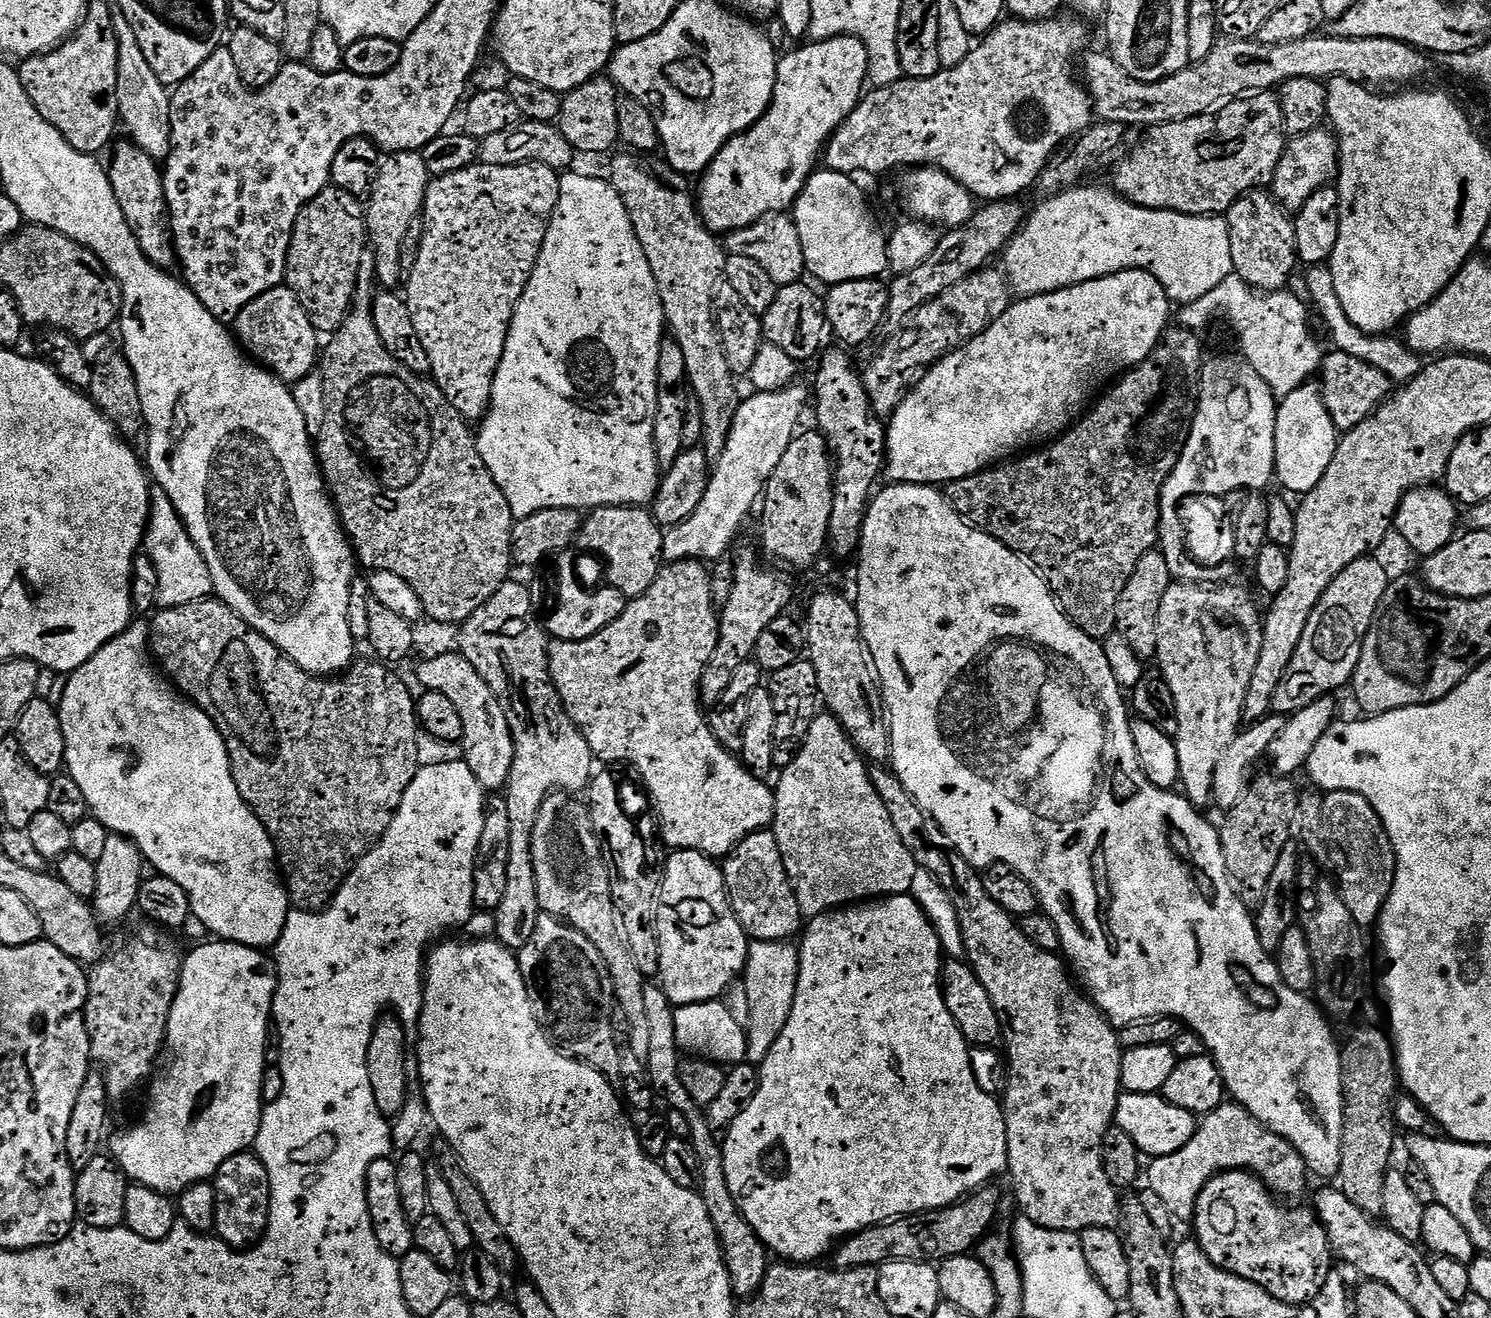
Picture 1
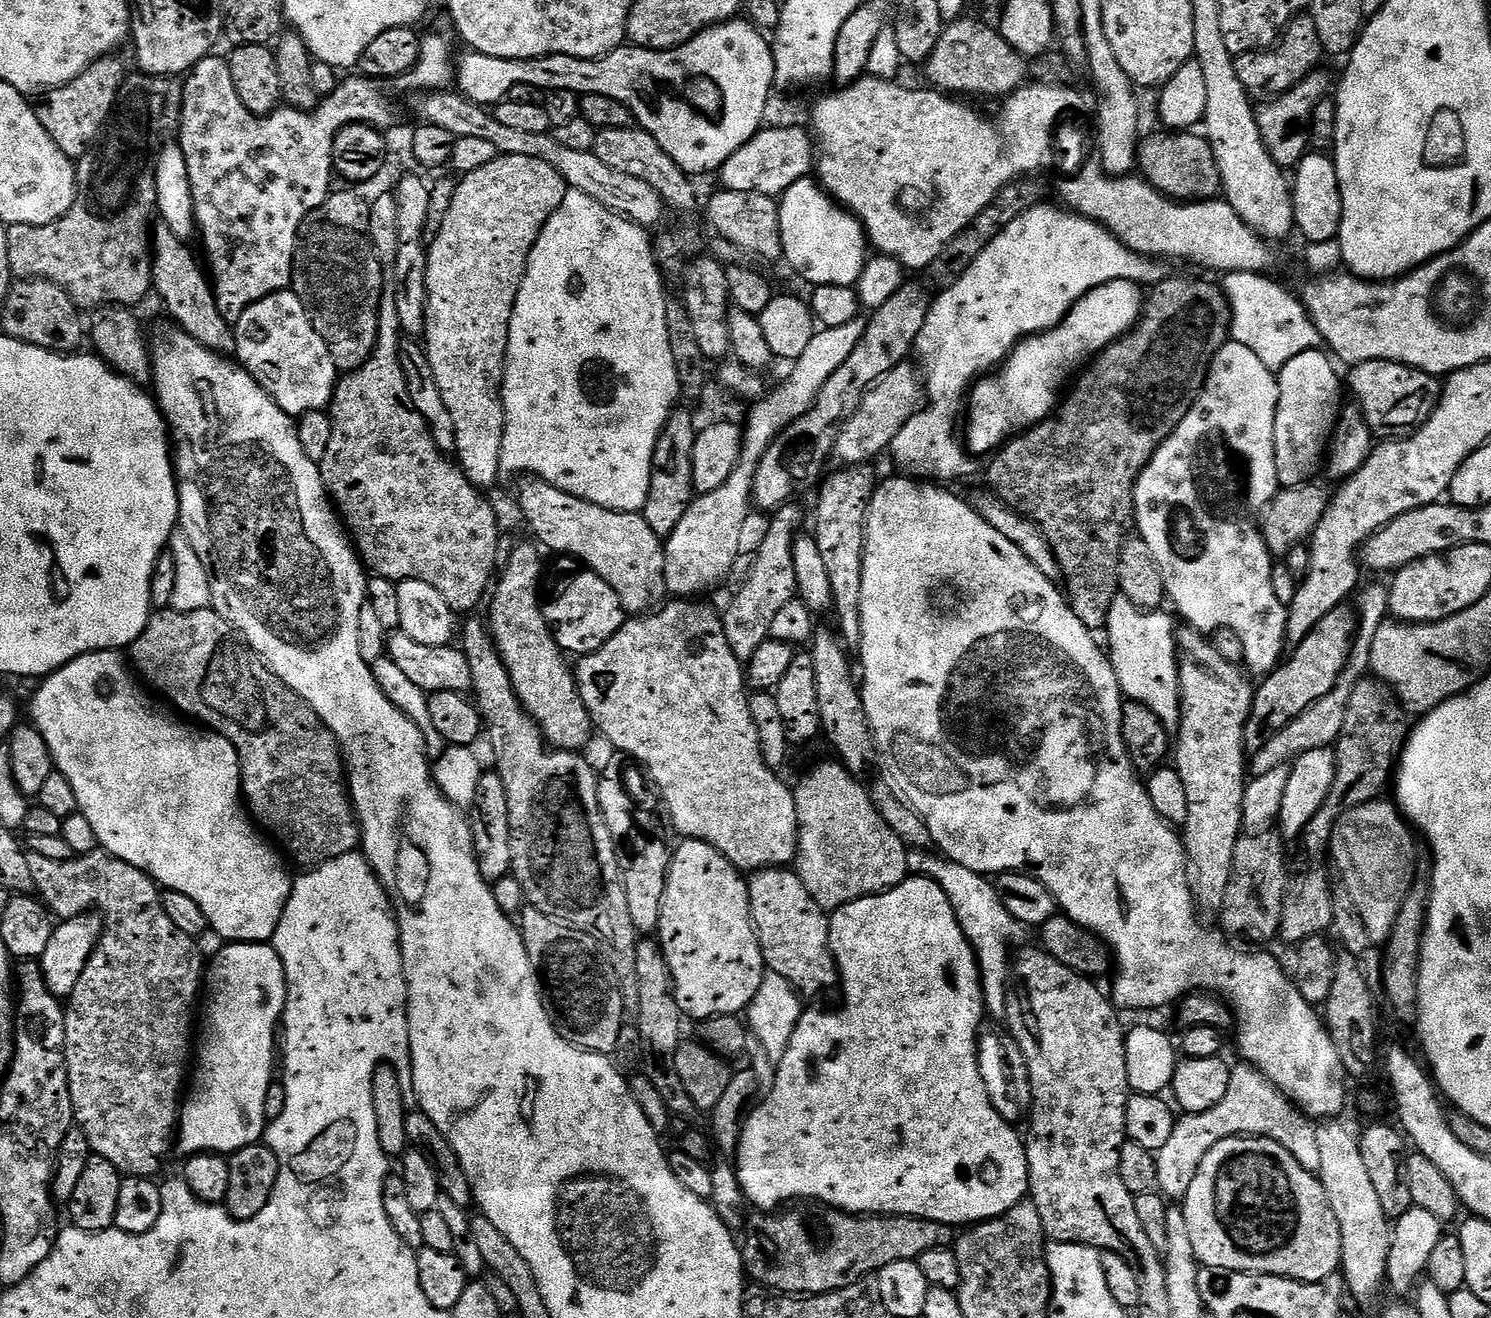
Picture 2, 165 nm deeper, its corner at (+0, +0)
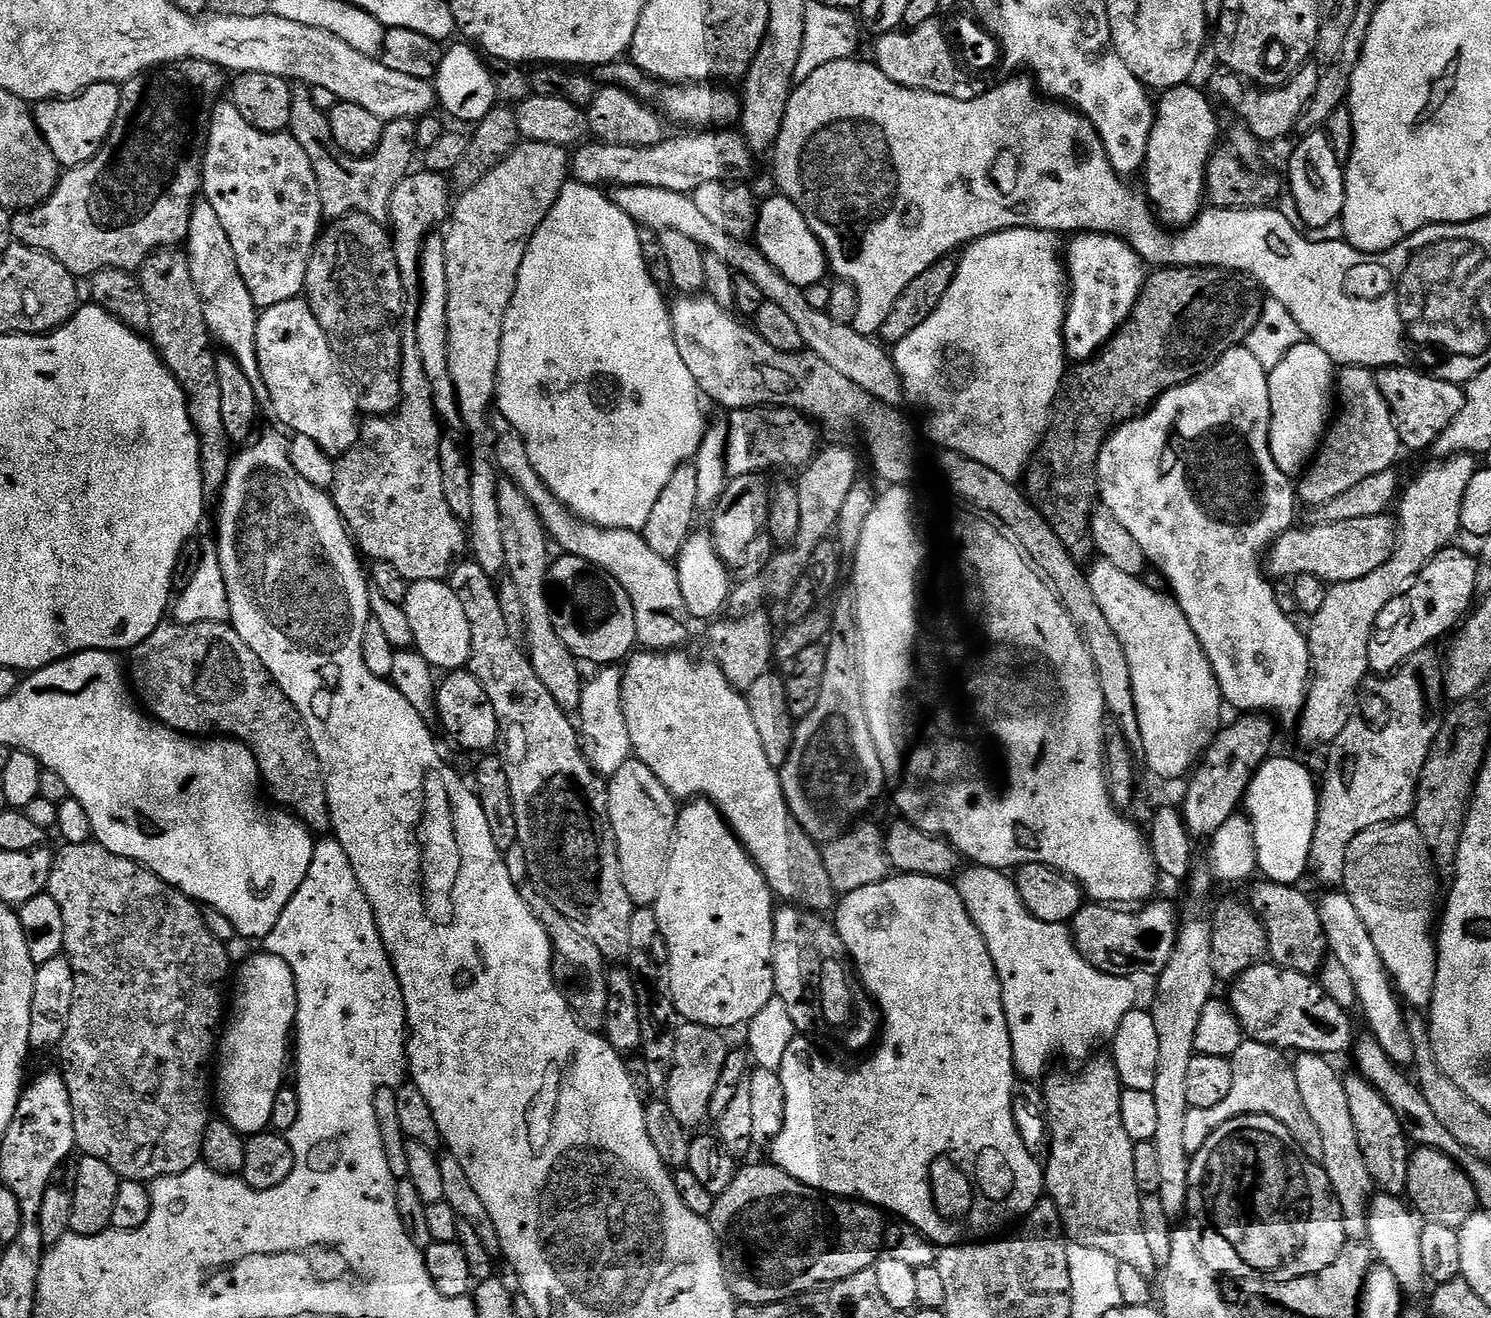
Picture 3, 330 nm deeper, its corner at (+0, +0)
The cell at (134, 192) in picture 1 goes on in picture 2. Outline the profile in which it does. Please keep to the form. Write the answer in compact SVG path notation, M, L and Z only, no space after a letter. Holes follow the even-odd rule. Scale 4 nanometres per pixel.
M157 223L151 233L152 238L152 292L160 295L164 308L176 319L175 327L185 332L194 342L204 348L221 354L232 354L236 351L236 333L230 322L222 318L222 310L216 301L209 273L196 261L189 245L170 226Z

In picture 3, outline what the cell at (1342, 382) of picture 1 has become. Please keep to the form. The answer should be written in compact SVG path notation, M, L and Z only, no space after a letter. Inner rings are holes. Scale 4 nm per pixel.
M1412 366L1379 369L1376 372L1376 381L1382 398L1386 398L1388 409L1392 412L1400 443L1405 449L1431 449L1436 439L1452 425L1454 418L1458 418L1464 405L1464 388L1461 385L1440 380Z

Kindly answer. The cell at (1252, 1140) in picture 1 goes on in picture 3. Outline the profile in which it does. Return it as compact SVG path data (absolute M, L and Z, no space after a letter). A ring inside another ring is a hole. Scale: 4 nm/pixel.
M1245 1039L1244 1045L1230 1057L1234 1070L1234 1086L1230 1086L1230 1094L1226 1094L1218 1106L1210 1106L1210 1110L1189 1108L1186 1130L1182 1130L1186 1150L1195 1154L1206 1142L1206 1138L1218 1130L1218 1126L1230 1122L1235 1116L1269 1116L1290 1130L1296 1140L1296 1147L1307 1160L1322 1161L1322 1134L1318 1126L1314 1126L1306 1110L1306 1102L1302 1102L1302 1094L1298 1094L1296 1070L1287 1058L1279 1048Z

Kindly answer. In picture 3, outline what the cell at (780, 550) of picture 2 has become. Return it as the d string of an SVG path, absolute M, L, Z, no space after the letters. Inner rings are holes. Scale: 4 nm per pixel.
M757 610L732 618L736 620L720 618L707 625L708 633L704 636L705 642L708 643L707 659L724 672L729 683L735 688L747 690L773 667L774 631L772 632L772 624L764 614L763 611Z

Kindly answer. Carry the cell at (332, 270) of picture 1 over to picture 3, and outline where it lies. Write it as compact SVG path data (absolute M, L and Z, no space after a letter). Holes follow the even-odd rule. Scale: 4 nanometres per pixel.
M357 212L331 221L312 248L303 295L352 388L357 409L368 418L393 415L400 406L400 325L406 315L406 289L389 229Z

